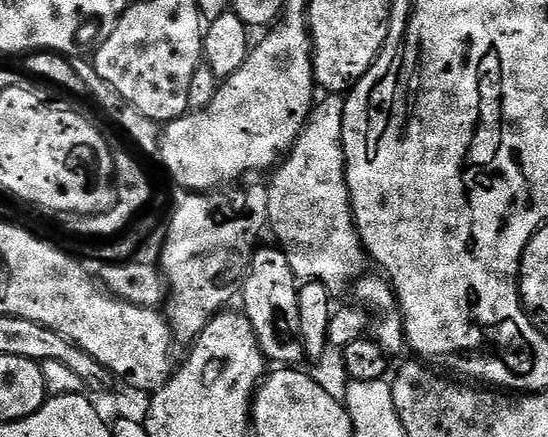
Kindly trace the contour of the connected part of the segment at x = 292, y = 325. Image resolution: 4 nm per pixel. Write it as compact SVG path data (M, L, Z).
M258 246L249 261L249 273L243 284L243 314L251 321L261 352L270 364L301 365L306 362L306 357L299 333L299 280L291 269L291 261L287 261L284 251L280 246L272 246Z

